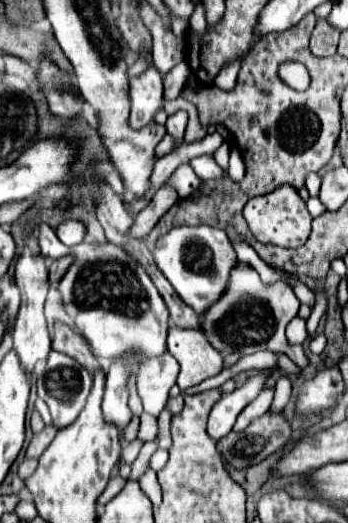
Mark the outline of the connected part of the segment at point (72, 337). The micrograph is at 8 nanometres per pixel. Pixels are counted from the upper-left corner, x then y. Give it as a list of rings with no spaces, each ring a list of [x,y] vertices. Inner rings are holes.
[[[55,321],[53,323],[53,341],[51,341],[51,349],[61,351],[65,355],[71,355],[73,359],[77,359],[77,363],[83,363],[83,367],[89,367],[89,371],[97,371],[101,365],[97,363],[97,359],[91,355],[87,343],[83,343],[83,337],[75,335],[75,331],[65,325],[63,321]]]

